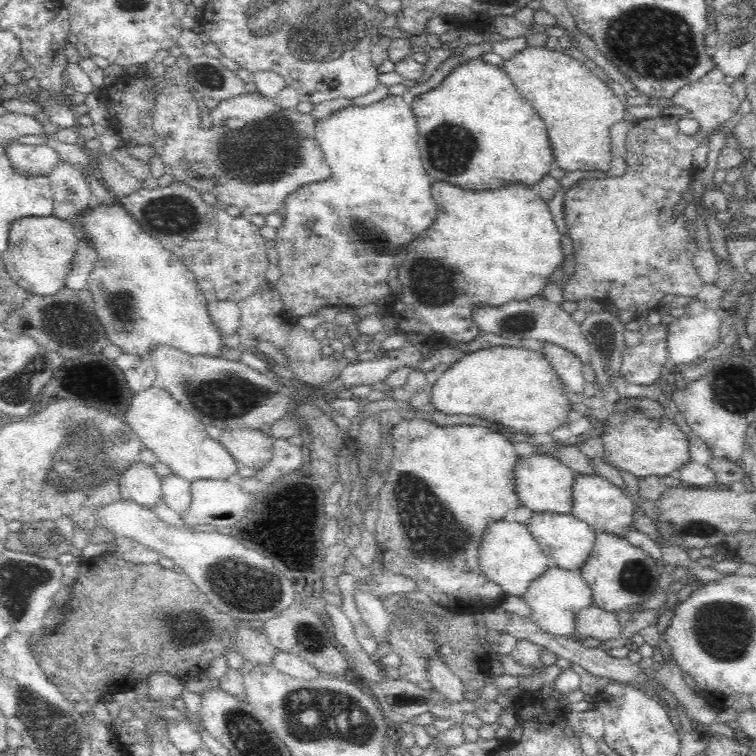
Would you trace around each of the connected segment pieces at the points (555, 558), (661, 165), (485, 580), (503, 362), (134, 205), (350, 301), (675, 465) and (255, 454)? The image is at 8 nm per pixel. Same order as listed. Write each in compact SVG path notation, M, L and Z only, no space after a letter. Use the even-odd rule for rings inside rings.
M534 513L527 527L538 542L542 553L551 561L551 565L562 570L580 572L582 566L590 559L597 540L592 527L574 518L573 515Z
M716 68L705 77L692 84L683 86L671 98L674 106L682 106L688 112L682 116L658 116L638 121L625 138L625 172L614 177L595 179L586 176L568 188L562 202L562 212L567 226L567 232L574 244L573 257L575 271L561 284L564 300L578 302L580 299L592 297L600 300L605 308L618 309L618 318L624 322L636 316L648 316L656 311L662 298L666 296L684 296L694 298L702 286L703 280L694 267L694 254L698 252L697 235L688 232L688 226L696 224L696 211L693 207L679 215L674 215L674 206L679 204L692 184L697 167L692 159L692 152L704 142L720 124L730 120L740 111L740 102L725 81L724 73ZM681 118L692 118L698 122L698 132L688 136L680 131L678 122Z
M404 414L396 417L395 424L391 430L391 436L393 458L388 471L385 473L384 486L377 496L379 516L374 521L375 542L384 558L386 572L390 571L392 574L399 574L400 576L411 578L415 582L415 590L426 594L430 598L430 602L438 604L438 607L442 607L454 614L477 614L498 607L499 601L504 596L504 593L495 582L490 582L490 579L482 572L479 566L479 549L482 547L482 540L489 525L497 521L502 521L508 511L515 511L515 509L521 506L516 491L516 478L514 475L515 467L520 456L514 451L512 442L508 438L504 438L502 432L494 432L490 428L484 428L484 426L465 424L439 426L433 422L418 420L417 418Z
M492 346L464 353L427 389L434 410L448 416L476 416L512 428L514 434L552 433L573 416L564 388L542 351Z
M174 181L168 186L146 189L142 186L127 195L115 195L116 203L131 216L146 234L153 236L195 275L199 289L208 302L232 301L237 303L250 296L259 284L266 281L269 261L266 258L266 239L247 216L232 216L224 209L202 200L202 195L187 184Z
M387 94L379 101L366 106L348 106L332 112L326 118L320 120L315 125L316 141L321 146L325 161L330 166L332 176L324 181L312 182L298 188L294 194L290 194L284 201L282 213L284 218L282 224L276 230L275 242L278 253L278 265L282 276L278 278L275 287L282 294L282 303L288 315L293 317L308 316L314 314L316 310L324 306L366 306L374 304L381 299L393 295L388 285L389 271L397 263L400 251L404 249L410 240L418 238L425 230L434 224L438 214L438 205L431 195L433 180L428 180L426 170L422 168L420 162L419 133L417 130L417 118L412 110L412 105L407 104L402 95L392 96Z
M620 398L615 402L613 414L603 421L603 460L620 472L629 472L639 479L647 476L664 477L676 470L680 471L691 461L690 443L672 416L666 414L668 412L664 412L664 408L658 402Z
M252 429L225 430L219 438L219 443L238 468L245 466L259 471L272 458L273 442L272 436Z

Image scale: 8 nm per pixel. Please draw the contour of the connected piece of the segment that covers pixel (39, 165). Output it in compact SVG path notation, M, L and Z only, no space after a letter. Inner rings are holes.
M14 140L5 148L20 173L47 175L61 161L56 151L45 145L22 145Z

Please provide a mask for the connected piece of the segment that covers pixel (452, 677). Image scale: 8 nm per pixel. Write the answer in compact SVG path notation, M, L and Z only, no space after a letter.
M432 660L429 666L430 682L433 690L441 694L444 701L463 704L466 700L466 689L463 682L441 660Z

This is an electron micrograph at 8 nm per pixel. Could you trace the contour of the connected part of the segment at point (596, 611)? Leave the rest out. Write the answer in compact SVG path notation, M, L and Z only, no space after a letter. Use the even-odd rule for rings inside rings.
M596 606L582 610L577 615L577 634L596 640L616 640L622 636L623 627L614 613L604 611Z

